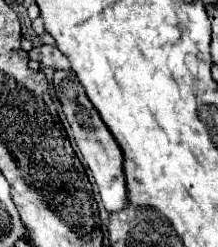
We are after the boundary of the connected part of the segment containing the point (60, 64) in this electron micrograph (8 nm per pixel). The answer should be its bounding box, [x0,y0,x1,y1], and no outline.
[28,45,70,69]

